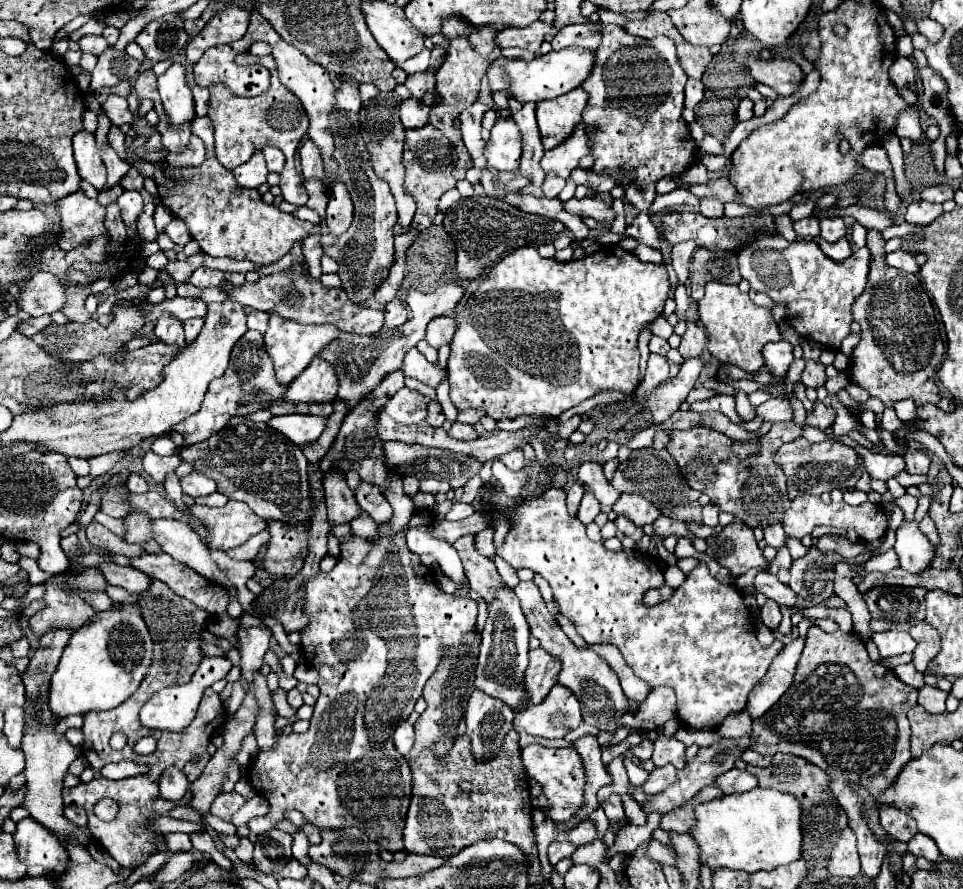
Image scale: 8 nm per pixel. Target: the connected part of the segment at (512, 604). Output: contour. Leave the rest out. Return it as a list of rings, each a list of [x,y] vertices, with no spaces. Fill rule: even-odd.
[[[510,589],[500,591],[496,603],[488,605],[488,619],[482,631],[482,645],[476,667],[476,687],[484,693],[502,699],[514,713],[528,709],[528,693],[524,689],[524,673],[528,667],[528,637],[530,629],[520,609],[520,601]]]

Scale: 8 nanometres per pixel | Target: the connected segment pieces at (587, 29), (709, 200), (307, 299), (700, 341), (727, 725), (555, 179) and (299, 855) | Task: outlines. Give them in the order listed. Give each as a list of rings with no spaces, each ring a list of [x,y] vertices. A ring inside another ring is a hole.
[[[590,23],[590,25],[568,25],[558,31],[558,35],[552,39],[552,49],[564,49],[564,47],[588,47],[596,49],[600,45],[600,25]]]
[[[704,197],[700,199],[700,213],[706,217],[720,217],[724,213],[724,203],[714,197]]]
[[[298,265],[292,271],[282,271],[270,277],[262,277],[258,283],[244,283],[240,287],[234,287],[232,283],[222,283],[222,287],[230,293],[230,301],[238,301],[258,311],[276,311],[284,319],[298,321],[298,323],[314,323],[314,325],[332,323],[340,331],[348,331],[348,333],[378,333],[378,329],[384,325],[382,311],[358,307],[356,303],[348,301],[344,289],[326,287],[310,275],[302,275],[300,269],[302,265]]]
[[[688,323],[688,329],[686,333],[682,335],[682,343],[678,347],[680,355],[684,359],[694,359],[694,357],[700,357],[702,351],[706,347],[706,335],[704,335],[704,329],[698,327],[696,323]]]
[[[748,711],[728,715],[728,719],[724,719],[724,723],[718,729],[718,733],[722,737],[734,737],[734,739],[740,739],[742,735],[746,735],[750,731],[752,731],[752,719],[750,719]]]
[[[550,171],[542,183],[542,191],[548,197],[558,197],[558,193],[564,189],[564,179],[558,177],[554,171]]]
[[[298,831],[292,834],[292,856],[300,861],[305,867],[308,867],[312,862],[306,852],[309,849],[309,841],[303,831]]]

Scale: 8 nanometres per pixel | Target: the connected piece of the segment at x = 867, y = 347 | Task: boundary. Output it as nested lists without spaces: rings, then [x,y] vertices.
[[[868,229],[866,247],[870,249],[872,261],[866,289],[852,305],[852,317],[862,327],[862,339],[854,347],[850,375],[852,381],[866,389],[872,397],[880,397],[886,407],[892,407],[898,399],[912,399],[916,405],[936,405],[940,401],[936,371],[946,353],[938,321],[920,279],[912,273],[886,265],[884,245],[886,241],[882,239],[882,233]]]

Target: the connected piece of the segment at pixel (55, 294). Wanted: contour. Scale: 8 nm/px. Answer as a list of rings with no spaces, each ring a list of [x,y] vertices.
[[[34,273],[32,279],[28,279],[20,287],[20,301],[18,309],[28,313],[30,317],[40,317],[40,315],[50,315],[58,311],[64,305],[66,299],[66,289],[64,285],[56,283],[54,275],[48,273]]]

